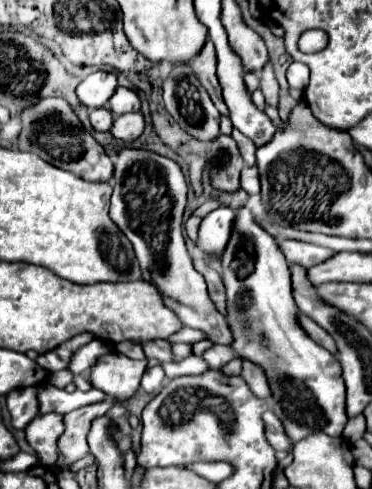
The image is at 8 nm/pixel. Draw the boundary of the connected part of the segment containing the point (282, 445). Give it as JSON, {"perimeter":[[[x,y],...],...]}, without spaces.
{"perimeter":[[[267,410],[263,414],[263,422],[265,422],[265,438],[269,440],[271,448],[275,448],[277,452],[287,452],[289,450],[289,438],[285,436],[283,426],[277,420],[277,416],[273,416],[273,412]]]}

